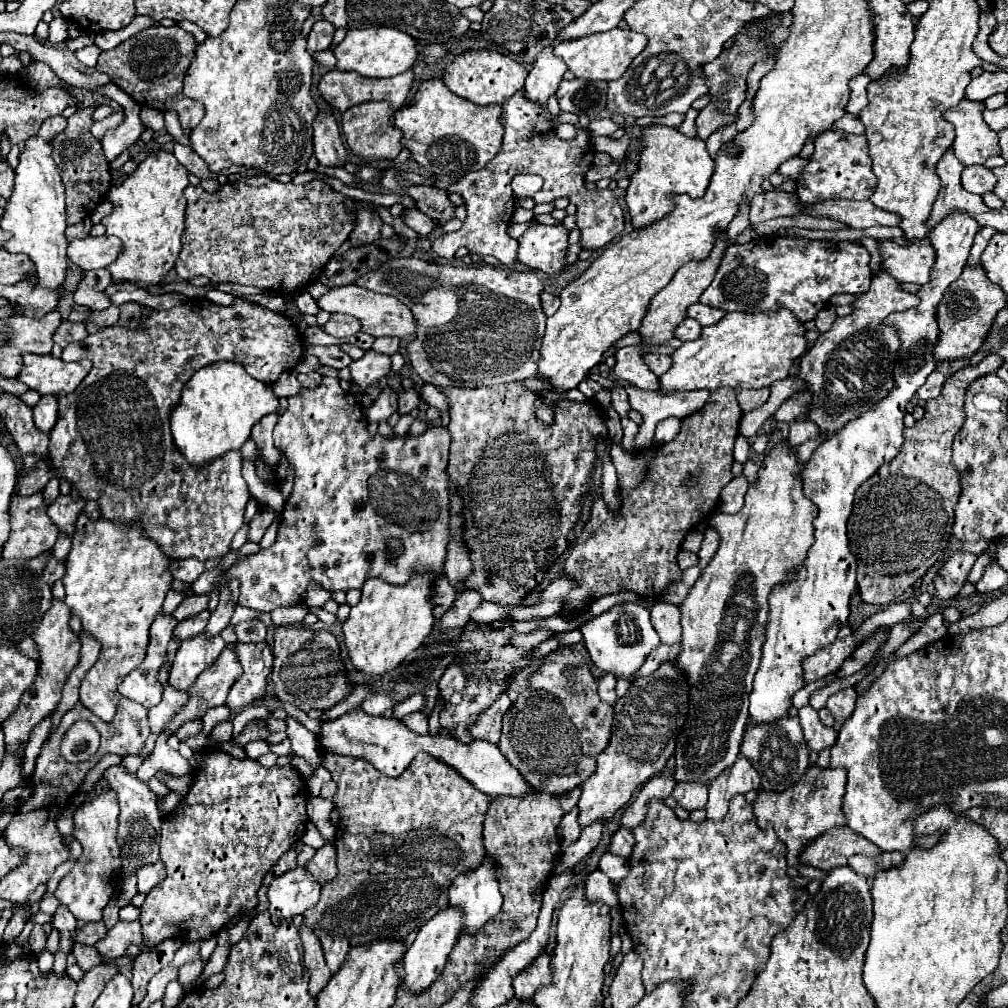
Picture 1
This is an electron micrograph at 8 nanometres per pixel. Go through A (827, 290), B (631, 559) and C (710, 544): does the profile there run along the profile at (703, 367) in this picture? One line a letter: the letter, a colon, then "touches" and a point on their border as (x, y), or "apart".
A: touches (768, 312)
B: touches (723, 387)
C: apart

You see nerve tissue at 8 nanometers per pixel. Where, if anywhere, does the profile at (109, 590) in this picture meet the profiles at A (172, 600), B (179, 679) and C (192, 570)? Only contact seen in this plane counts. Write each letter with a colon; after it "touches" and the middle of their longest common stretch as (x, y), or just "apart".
A: touches (164, 599)
B: apart
C: touches (169, 571)

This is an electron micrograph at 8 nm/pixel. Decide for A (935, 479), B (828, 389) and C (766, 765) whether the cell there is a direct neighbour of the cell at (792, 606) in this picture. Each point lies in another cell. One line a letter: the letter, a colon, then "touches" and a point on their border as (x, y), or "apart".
A: touches (853, 503)
B: touches (894, 362)
C: touches (767, 723)

